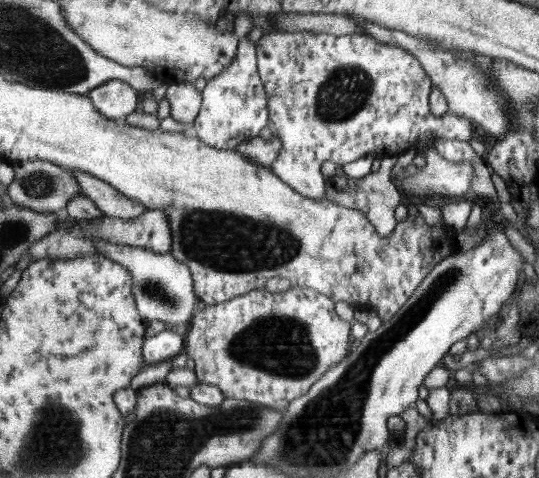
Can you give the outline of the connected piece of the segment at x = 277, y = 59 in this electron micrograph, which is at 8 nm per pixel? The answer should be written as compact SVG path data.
M273 30L269 34L264 34L259 41L256 42L255 53L257 53L257 68L262 81L265 93L268 99L268 119L272 129L277 130L277 136L280 138L281 146L277 152L275 160L272 161L269 168L281 180L285 182L291 189L295 189L300 196L308 197L309 200L325 199L325 180L319 178L321 167L324 162L334 162L339 166L349 162L355 162L360 158L374 155L378 160L384 157L389 157L395 154L414 149L414 147L425 140L434 141L437 138L445 140L457 140L469 142L475 135L474 128L465 118L455 115L433 116L431 110L431 93L432 93L432 78L425 72L420 61L417 60L413 53L409 53L397 44L382 43L374 40L373 37L367 34L346 34L343 36L335 36L334 34L317 34L309 31L301 32L280 32Z

